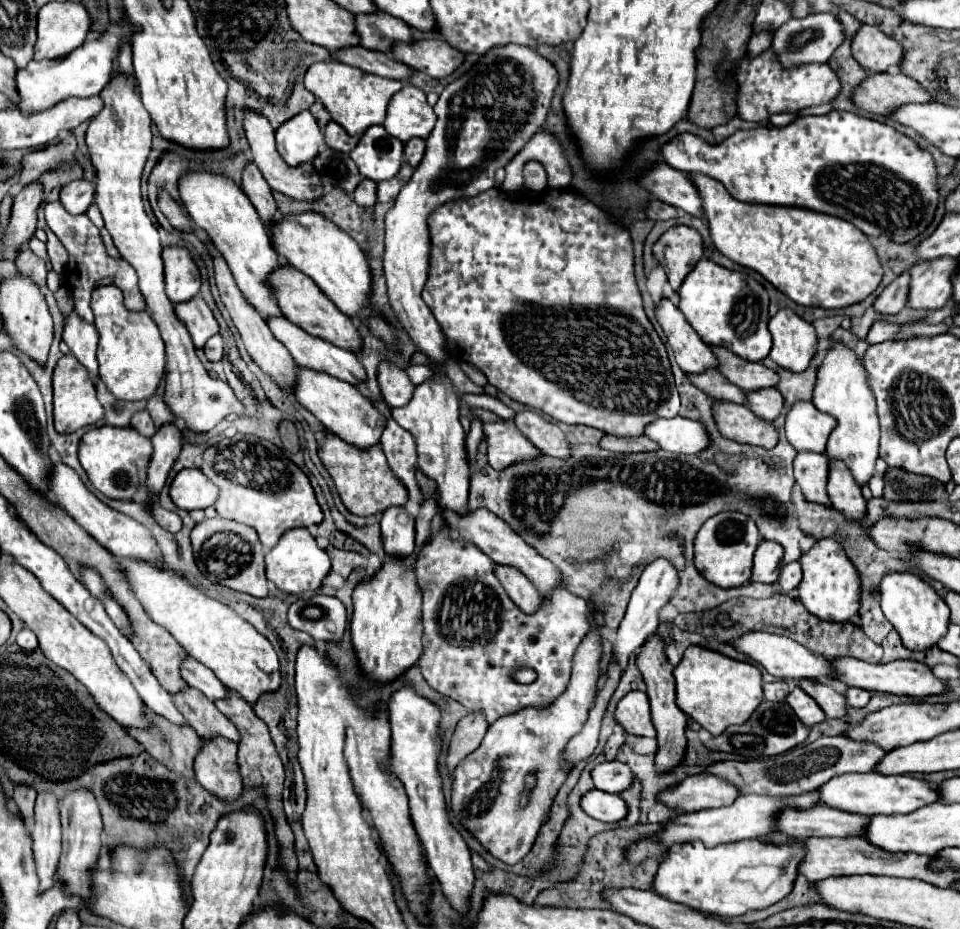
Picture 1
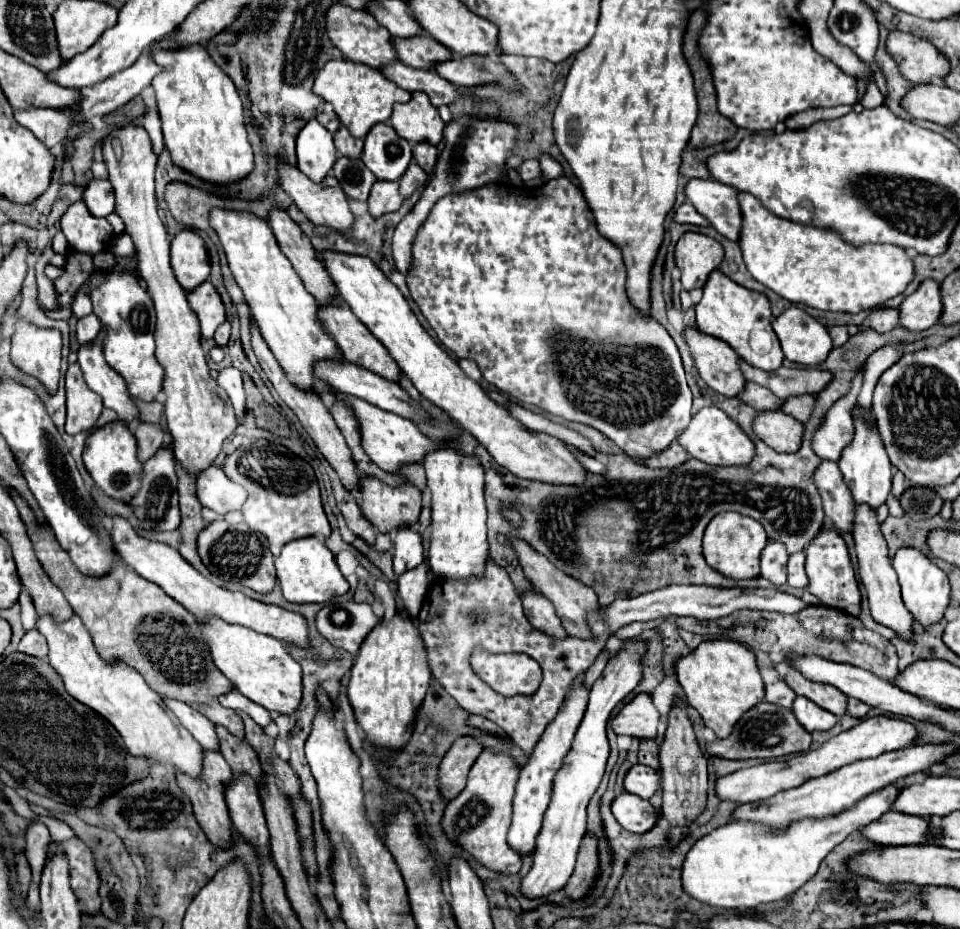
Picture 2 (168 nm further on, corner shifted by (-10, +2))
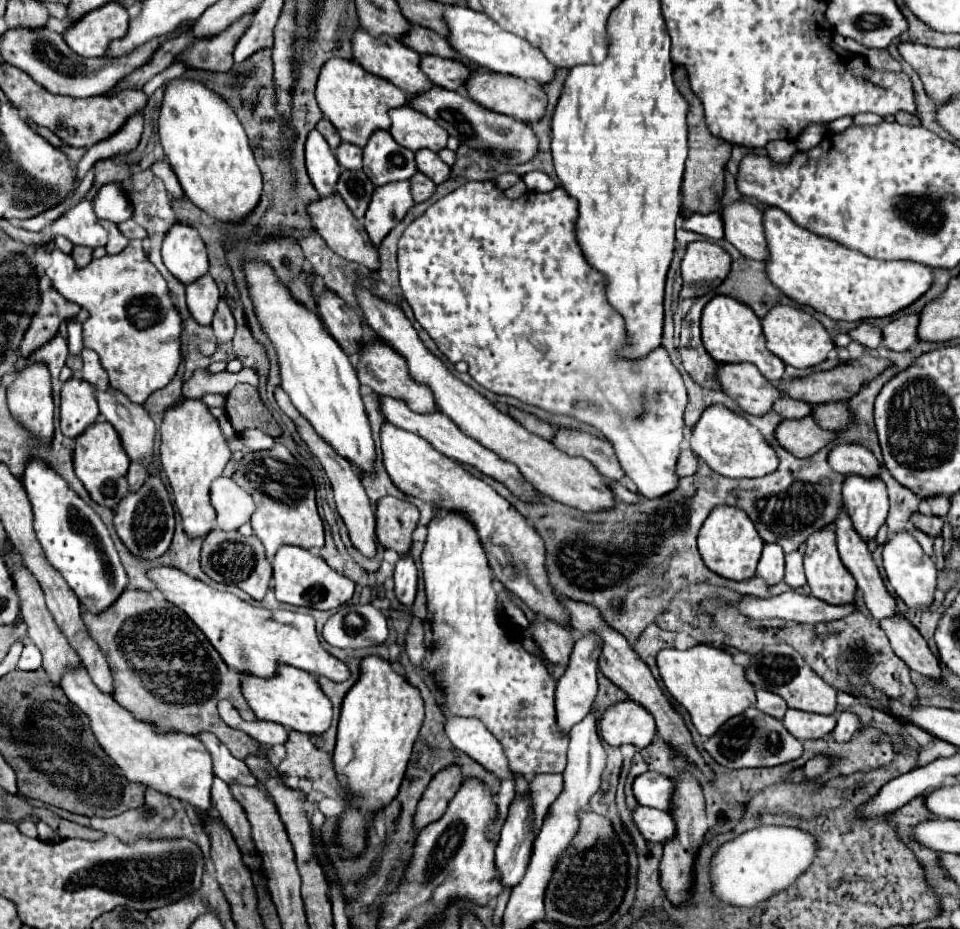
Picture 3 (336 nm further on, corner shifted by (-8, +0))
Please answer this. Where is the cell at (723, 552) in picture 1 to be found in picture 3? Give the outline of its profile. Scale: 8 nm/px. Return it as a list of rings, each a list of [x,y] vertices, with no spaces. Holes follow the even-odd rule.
[[[717,506],[707,516],[707,520],[699,530],[699,554],[705,566],[723,578],[731,580],[751,578],[761,558],[761,550],[763,550],[763,540],[757,534],[753,522],[741,508],[735,506]]]

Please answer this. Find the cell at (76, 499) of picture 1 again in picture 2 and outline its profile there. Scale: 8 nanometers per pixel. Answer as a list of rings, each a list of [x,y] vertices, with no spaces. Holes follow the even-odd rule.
[[[109,516],[111,520],[111,540],[115,546],[115,554],[129,566],[133,566],[133,570],[137,574],[141,574],[143,578],[155,582],[157,586],[161,586],[169,596],[173,596],[179,604],[183,604],[189,612],[193,612],[195,618],[203,620],[207,616],[221,616],[225,622],[231,624],[241,624],[247,628],[253,628],[261,634],[269,634],[277,640],[283,642],[293,642],[297,646],[307,646],[307,624],[305,618],[297,612],[285,610],[281,606],[275,604],[263,604],[257,600],[247,598],[241,592],[231,592],[227,588],[217,586],[215,582],[203,578],[191,564],[187,564],[187,560],[173,550],[169,544],[165,542],[157,542],[157,540],[149,540],[137,534],[137,530],[131,526],[131,522],[127,518],[121,516]]]

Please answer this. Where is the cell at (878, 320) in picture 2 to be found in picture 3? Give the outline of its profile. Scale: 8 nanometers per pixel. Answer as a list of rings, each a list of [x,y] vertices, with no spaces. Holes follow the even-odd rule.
[[[863,322],[855,330],[851,330],[849,332],[849,338],[853,342],[859,342],[865,348],[879,348],[881,346],[881,330],[877,326],[867,324],[867,322]]]

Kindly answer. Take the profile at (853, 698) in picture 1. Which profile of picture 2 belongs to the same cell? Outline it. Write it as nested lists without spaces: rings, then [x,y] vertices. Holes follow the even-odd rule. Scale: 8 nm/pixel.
[[[849,698],[847,712],[849,712],[849,714],[853,714],[853,716],[863,718],[863,716],[867,716],[867,712],[869,712],[869,704],[865,704],[865,702],[857,700],[857,698]]]

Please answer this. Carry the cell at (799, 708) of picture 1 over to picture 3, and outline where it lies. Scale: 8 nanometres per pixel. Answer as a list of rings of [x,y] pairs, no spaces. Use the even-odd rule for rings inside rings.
[[[787,710],[783,724],[799,740],[817,740],[827,736],[835,728],[837,716],[829,714],[809,714],[809,712],[799,712],[799,710]]]

